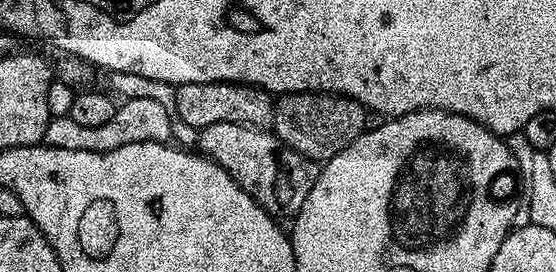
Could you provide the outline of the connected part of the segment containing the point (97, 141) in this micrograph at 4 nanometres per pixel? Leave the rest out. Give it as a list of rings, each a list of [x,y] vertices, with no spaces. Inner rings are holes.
[[[126,98],[118,106],[115,117],[111,117],[111,121],[106,121],[104,125],[84,126],[71,121],[69,117],[50,118],[43,143],[44,146],[55,149],[75,149],[91,153],[107,153],[111,149],[123,149],[123,145],[136,143],[169,143],[173,138],[173,119],[156,101]]]

